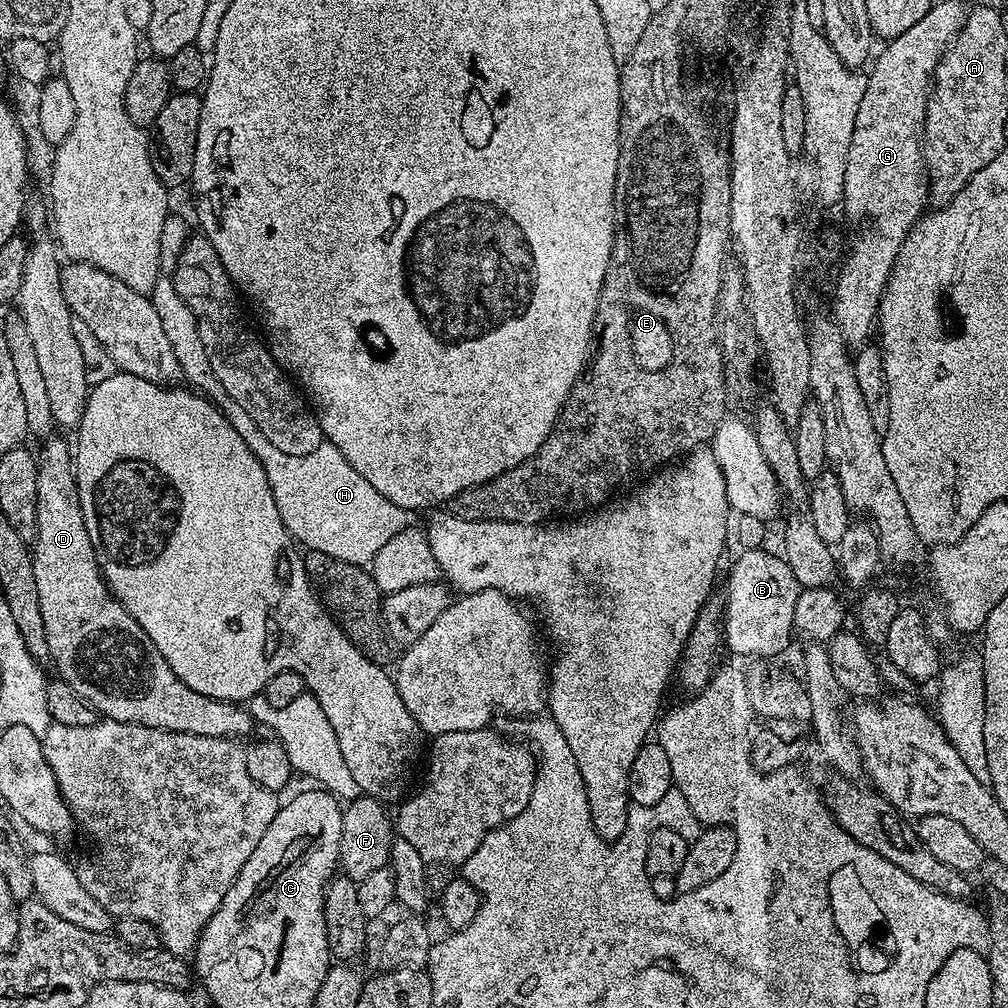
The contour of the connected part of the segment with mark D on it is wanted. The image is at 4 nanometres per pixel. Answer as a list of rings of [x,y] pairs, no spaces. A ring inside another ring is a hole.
[[[49,438],[43,441],[44,453],[39,453],[38,463],[38,522],[32,553],[34,586],[38,586],[38,605],[41,610],[45,638],[49,646],[48,655],[56,663],[59,679],[65,680],[84,701],[92,705],[101,717],[120,723],[136,723],[151,728],[161,728],[182,734],[199,736],[226,736],[241,738],[254,729],[252,715],[247,707],[236,702],[215,700],[203,696],[183,684],[170,670],[162,654],[150,642],[150,638],[138,626],[138,622],[125,610],[108,587],[104,573],[100,571],[90,534],[86,534],[87,522],[82,518],[80,495],[76,489],[74,456],[70,444],[64,440]]]

